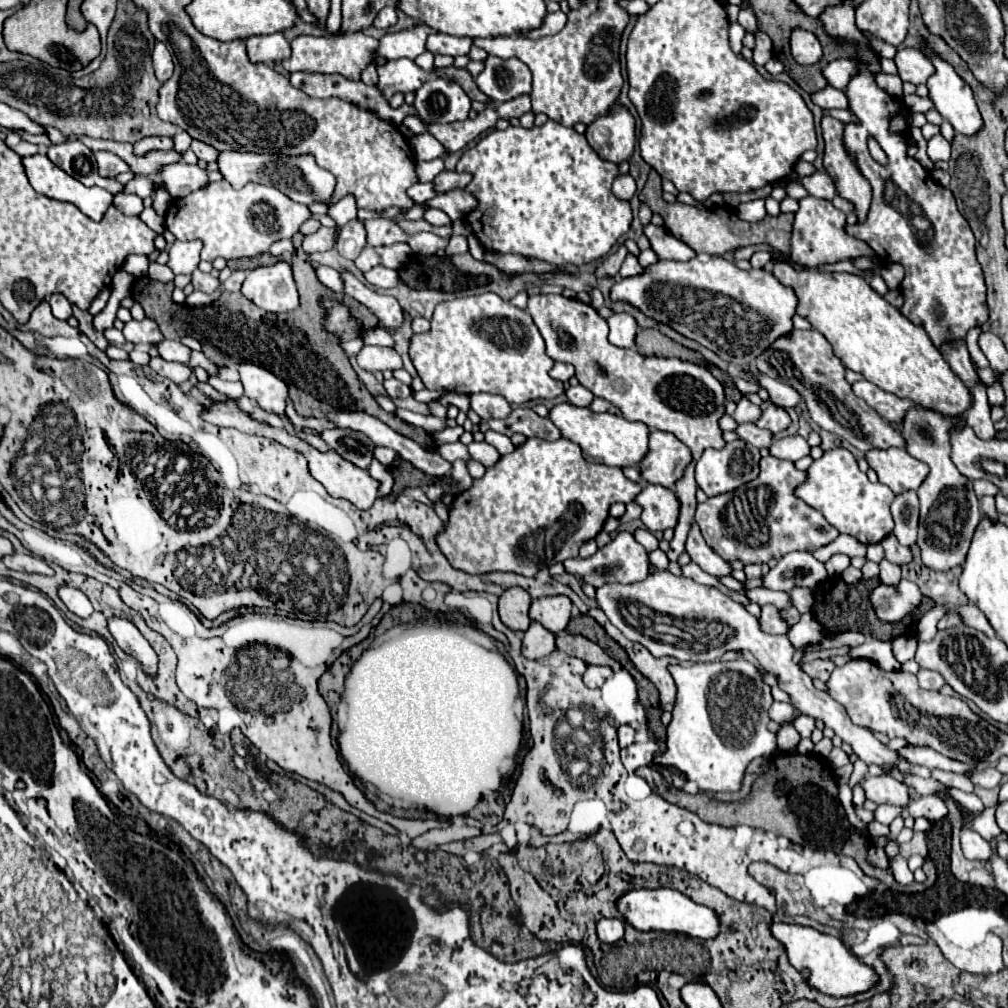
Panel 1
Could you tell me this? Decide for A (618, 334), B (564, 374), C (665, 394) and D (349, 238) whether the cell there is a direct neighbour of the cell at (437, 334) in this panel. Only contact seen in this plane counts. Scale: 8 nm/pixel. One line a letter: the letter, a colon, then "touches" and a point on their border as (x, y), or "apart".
A: apart
B: touches (553, 377)
C: touches (540, 335)
D: apart

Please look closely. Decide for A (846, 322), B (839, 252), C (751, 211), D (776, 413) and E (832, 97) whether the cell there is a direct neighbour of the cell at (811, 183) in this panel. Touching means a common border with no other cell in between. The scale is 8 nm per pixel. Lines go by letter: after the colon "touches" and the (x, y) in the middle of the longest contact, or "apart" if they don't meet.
A: apart
B: touches (819, 198)
C: apart
D: apart
E: apart

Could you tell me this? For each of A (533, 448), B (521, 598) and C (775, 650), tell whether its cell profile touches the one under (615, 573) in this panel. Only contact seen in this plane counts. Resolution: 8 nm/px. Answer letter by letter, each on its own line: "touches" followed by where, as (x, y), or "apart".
A: touches (570, 558)
B: apart
C: touches (623, 582)

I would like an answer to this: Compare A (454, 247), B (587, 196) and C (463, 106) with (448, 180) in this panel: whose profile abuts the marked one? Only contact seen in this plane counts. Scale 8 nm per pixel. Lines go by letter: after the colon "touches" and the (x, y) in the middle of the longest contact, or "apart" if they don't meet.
A: apart
B: touches (468, 173)
C: apart

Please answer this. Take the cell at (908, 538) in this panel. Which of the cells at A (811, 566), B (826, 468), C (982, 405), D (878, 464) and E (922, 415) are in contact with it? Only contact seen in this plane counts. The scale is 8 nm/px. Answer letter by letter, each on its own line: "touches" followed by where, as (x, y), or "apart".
A: apart
B: touches (891, 514)
C: apart
D: touches (905, 491)
E: touches (919, 516)

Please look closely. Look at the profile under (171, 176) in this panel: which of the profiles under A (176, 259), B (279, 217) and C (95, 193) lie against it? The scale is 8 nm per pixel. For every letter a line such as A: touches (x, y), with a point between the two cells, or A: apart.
A: apart
B: touches (193, 191)
C: apart

